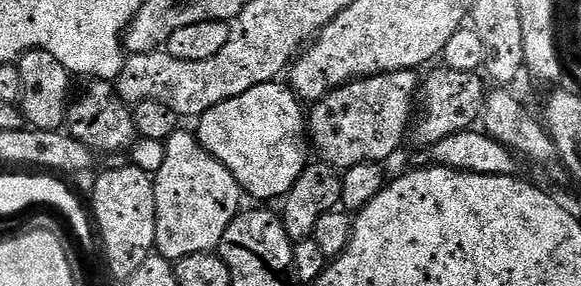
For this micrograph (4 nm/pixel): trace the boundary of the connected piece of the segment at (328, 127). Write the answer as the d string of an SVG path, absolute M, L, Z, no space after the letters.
M401 69L395 73L378 73L374 77L359 77L347 85L341 85L327 93L321 101L313 106L308 113L308 133L312 138L312 145L318 148L318 153L323 162L333 165L339 171L351 169L365 161L386 163L386 160L402 145L402 136L410 125L410 112L414 109L414 92L420 85L417 72Z

